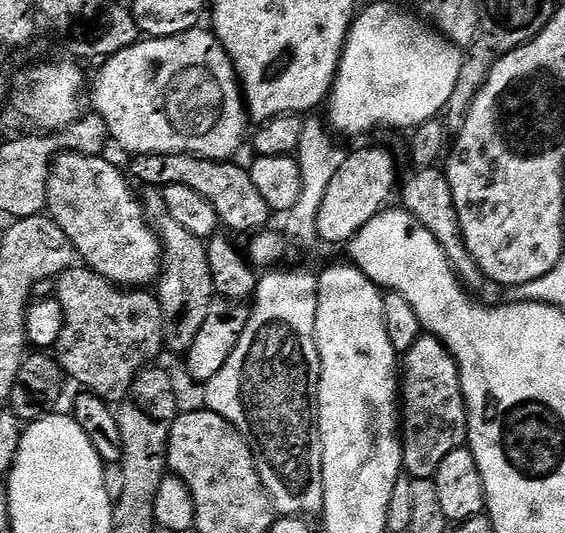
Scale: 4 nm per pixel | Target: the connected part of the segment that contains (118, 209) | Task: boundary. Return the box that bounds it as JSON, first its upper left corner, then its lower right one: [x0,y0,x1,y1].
[47,154,162,289]

